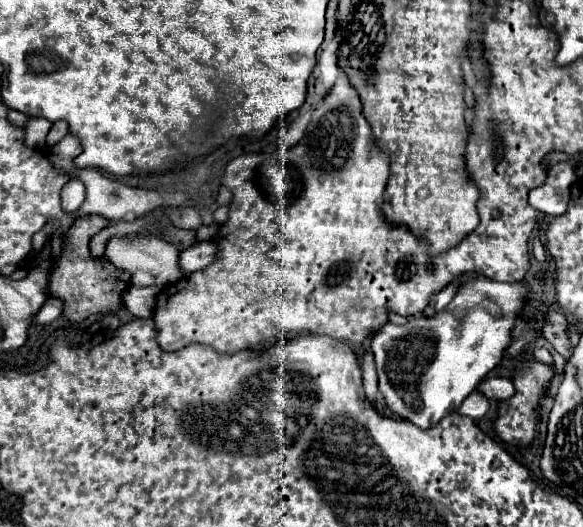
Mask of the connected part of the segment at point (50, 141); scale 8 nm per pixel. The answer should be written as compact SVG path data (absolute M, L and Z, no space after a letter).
M53 122L53 126L51 126L51 130L49 130L49 134L47 134L47 146L51 148L51 146L55 146L57 142L61 142L63 138L65 138L65 134L67 134L67 122Z

